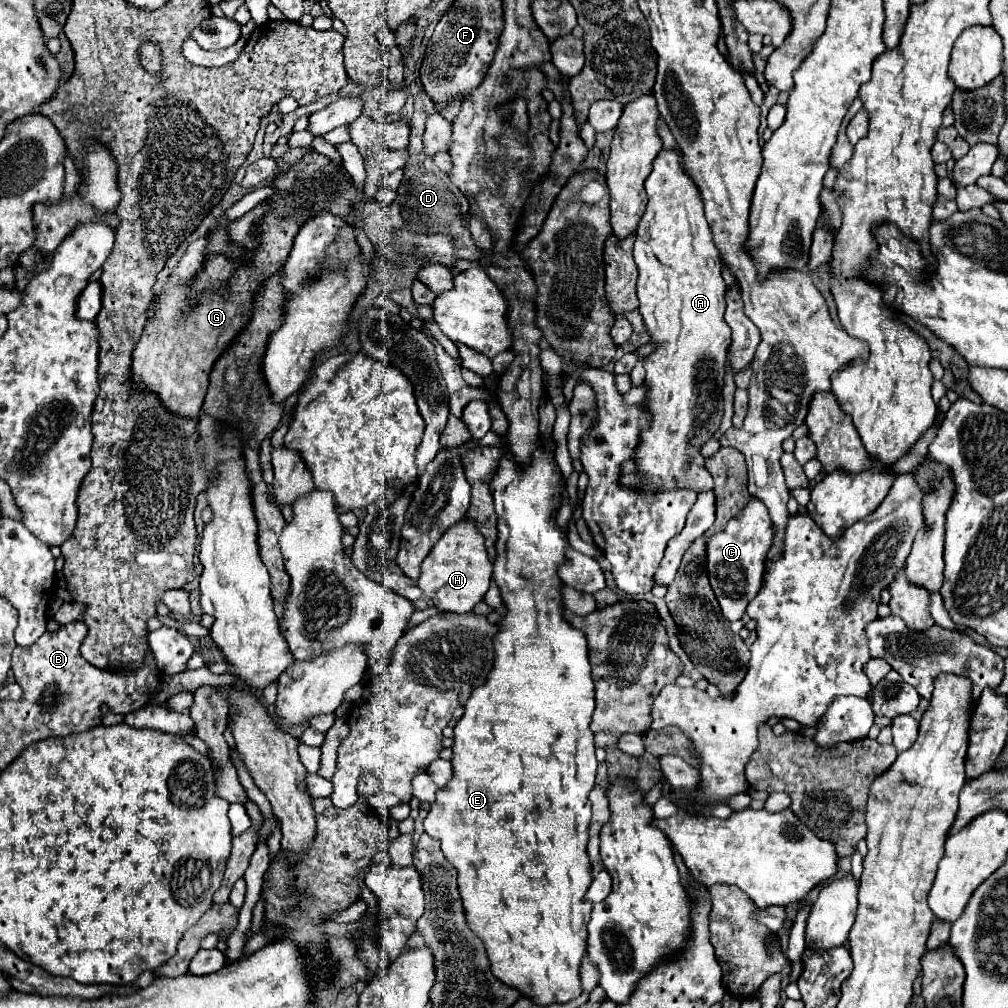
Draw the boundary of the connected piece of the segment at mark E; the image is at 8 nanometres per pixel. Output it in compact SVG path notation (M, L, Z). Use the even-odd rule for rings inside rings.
M539 448L535 452L535 458L529 466L519 466L509 452L503 454L497 474L491 480L491 492L495 498L495 512L499 516L497 524L497 558L495 558L495 570L493 578L501 590L507 614L499 624L499 636L495 638L495 664L493 670L487 676L487 682L473 690L471 698L465 704L465 714L455 726L455 744L453 744L453 768L455 776L451 782L437 792L437 800L431 804L431 810L425 818L425 832L431 838L437 838L441 842L443 856L451 866L457 870L457 884L459 894L463 900L463 908L467 914L467 922L471 930L483 940L487 946L487 956L491 958L491 970L493 974L507 986L517 988L523 996L527 996L537 1006L547 1006L555 1002L567 1002L581 994L579 986L579 966L585 956L587 948L587 922L591 918L591 902L585 902L583 896L587 892L587 886L591 884L591 860L587 854L587 840L589 840L589 822L591 822L591 802L589 792L595 786L595 772L597 772L597 760L595 760L595 746L593 746L593 732L589 730L591 714L595 710L595 688L591 680L591 664L587 656L587 640L585 634L569 626L563 616L563 602L561 602L561 578L557 576L559 564L563 564L563 554L567 548L567 534L557 526L557 510L561 506L561 472L555 462L555 454L551 448Z

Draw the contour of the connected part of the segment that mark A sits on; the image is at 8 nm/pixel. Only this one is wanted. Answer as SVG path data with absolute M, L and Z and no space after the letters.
M661 150L657 154L657 158L653 160L653 170L649 174L649 178L645 180L645 190L647 190L647 210L639 222L639 230L637 230L637 238L635 238L635 248L633 248L633 256L635 256L635 264L639 270L639 278L637 278L637 296L639 296L639 312L643 316L647 334L651 336L651 344L655 344L655 350L645 356L643 366L645 366L645 378L643 378L643 386L645 386L645 400L643 400L643 410L647 410L647 414L651 414L651 426L647 430L643 430L641 434L641 442L635 448L633 454L633 462L637 466L637 476L641 478L641 484L635 484L633 490L635 492L663 492L663 490L671 490L671 488L689 488L695 490L697 494L703 490L711 490L713 488L713 478L705 468L705 458L701 454L701 446L719 430L721 426L721 418L723 418L723 376L725 376L725 358L727 358L727 348L731 344L731 330L723 320L723 312L725 312L725 288L727 284L721 278L721 256L719 250L713 244L711 238L711 230L709 224L705 220L703 214L703 200L701 194L695 186L695 182L681 170L679 166L679 154L673 150Z

